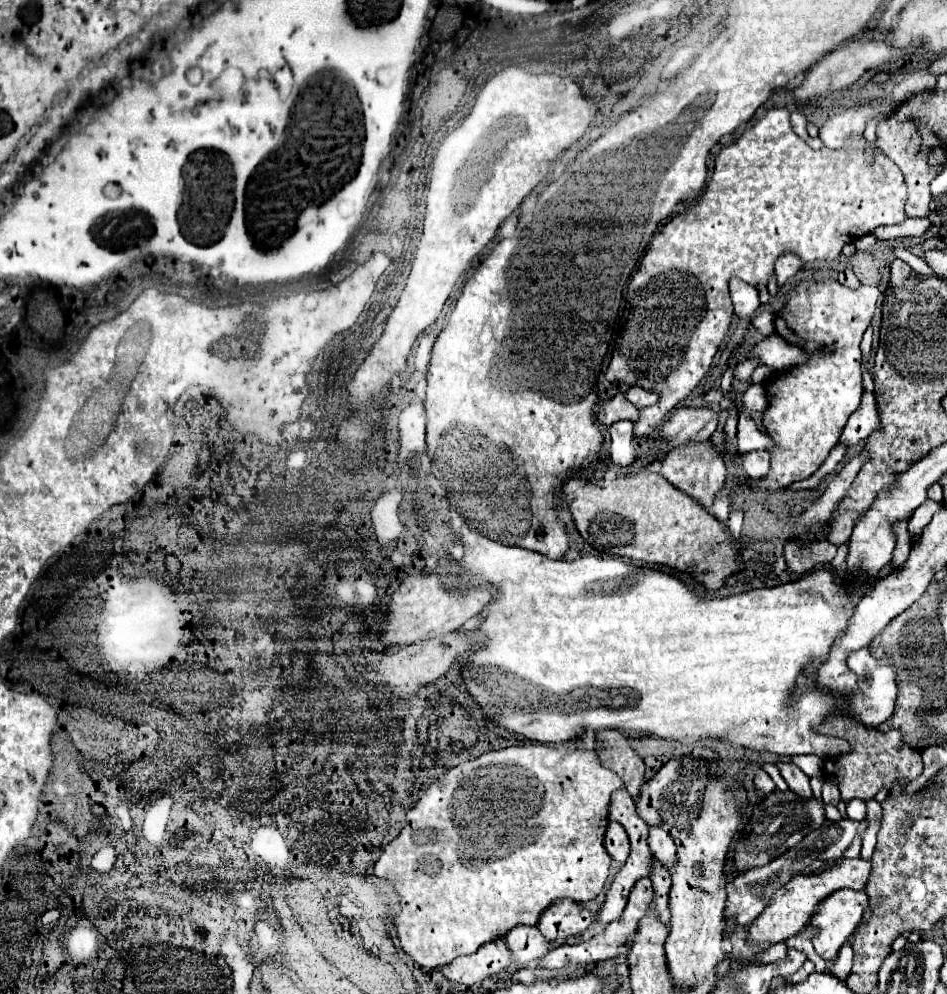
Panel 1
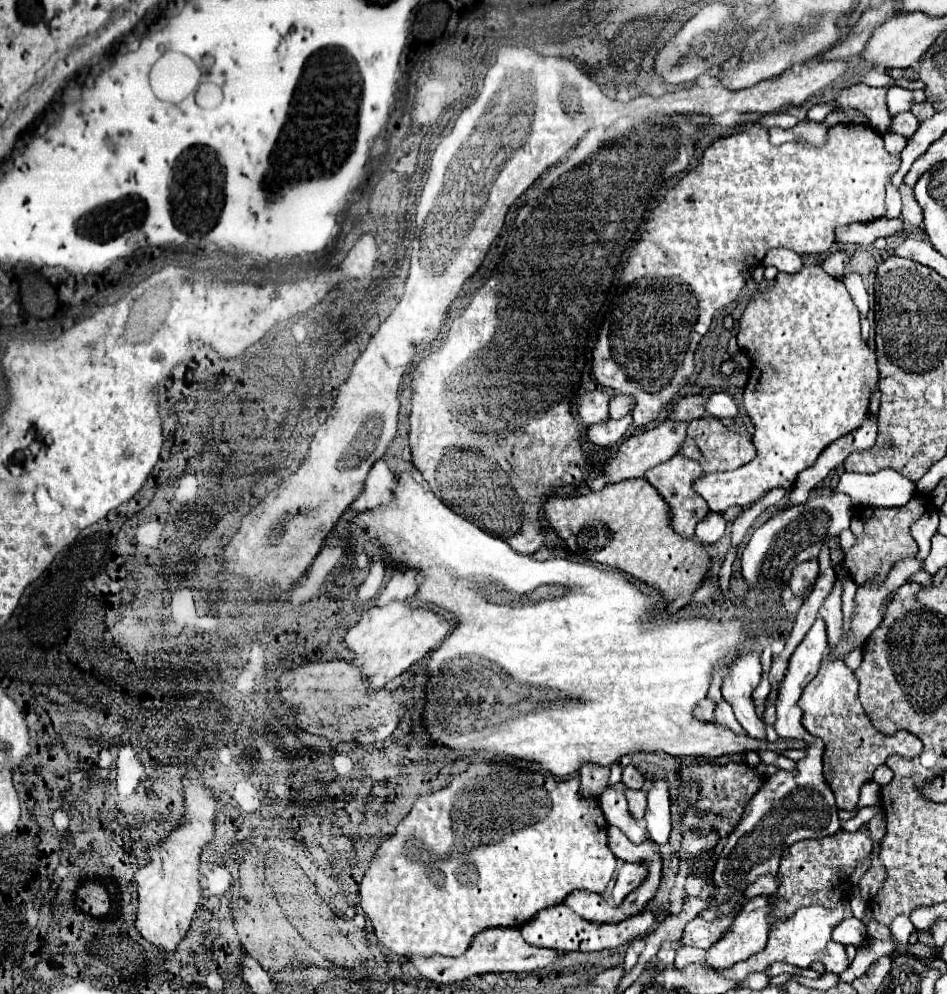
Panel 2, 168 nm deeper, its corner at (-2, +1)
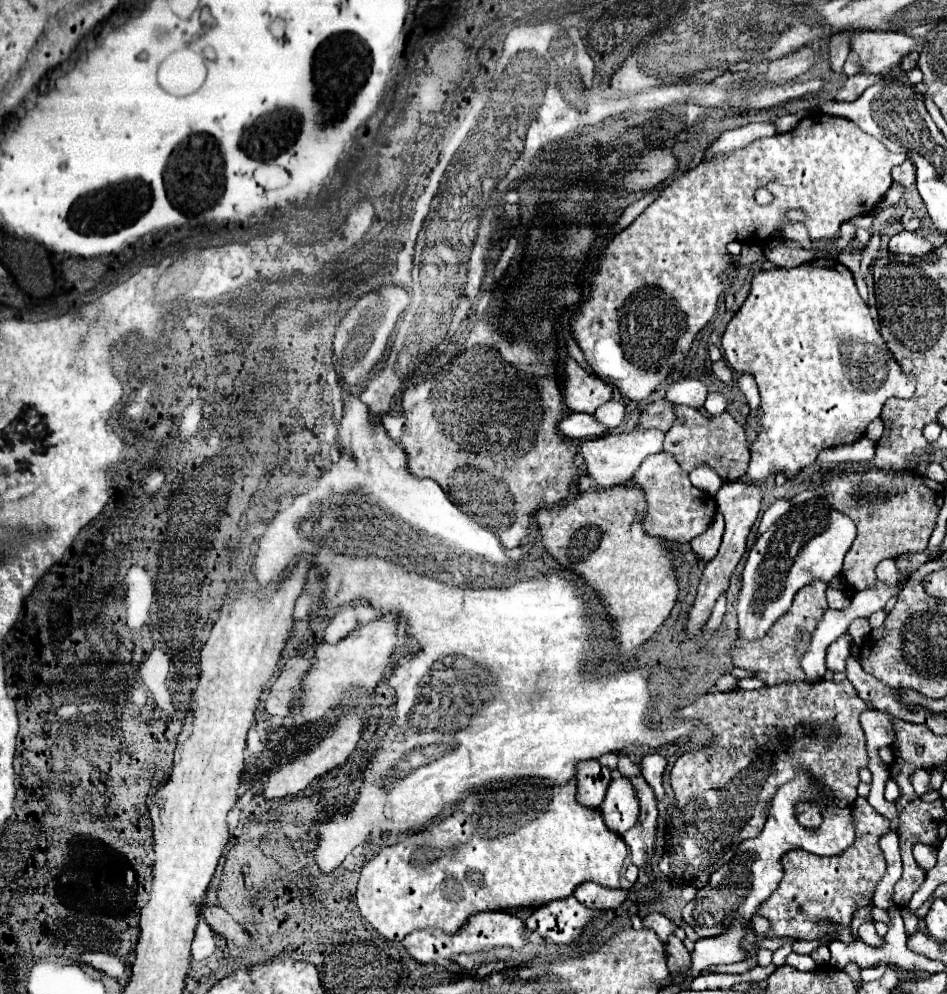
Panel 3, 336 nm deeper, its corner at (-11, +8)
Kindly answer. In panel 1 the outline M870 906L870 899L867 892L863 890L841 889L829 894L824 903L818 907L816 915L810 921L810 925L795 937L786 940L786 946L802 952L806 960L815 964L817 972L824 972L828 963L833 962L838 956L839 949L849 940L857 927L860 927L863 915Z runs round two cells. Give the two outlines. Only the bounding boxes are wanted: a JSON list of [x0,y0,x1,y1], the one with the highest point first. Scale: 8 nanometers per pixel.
[[810,889,870,963],[786,925,828,972]]

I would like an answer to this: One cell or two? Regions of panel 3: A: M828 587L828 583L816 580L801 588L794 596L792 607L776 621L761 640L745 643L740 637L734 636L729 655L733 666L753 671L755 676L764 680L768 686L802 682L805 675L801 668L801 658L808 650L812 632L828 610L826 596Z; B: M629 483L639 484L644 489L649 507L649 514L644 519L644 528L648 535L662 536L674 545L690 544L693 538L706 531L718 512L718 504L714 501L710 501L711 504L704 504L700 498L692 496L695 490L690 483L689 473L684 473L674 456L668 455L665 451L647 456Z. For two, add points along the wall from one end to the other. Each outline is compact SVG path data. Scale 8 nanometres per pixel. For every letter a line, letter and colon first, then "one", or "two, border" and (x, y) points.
A: one
B: one

